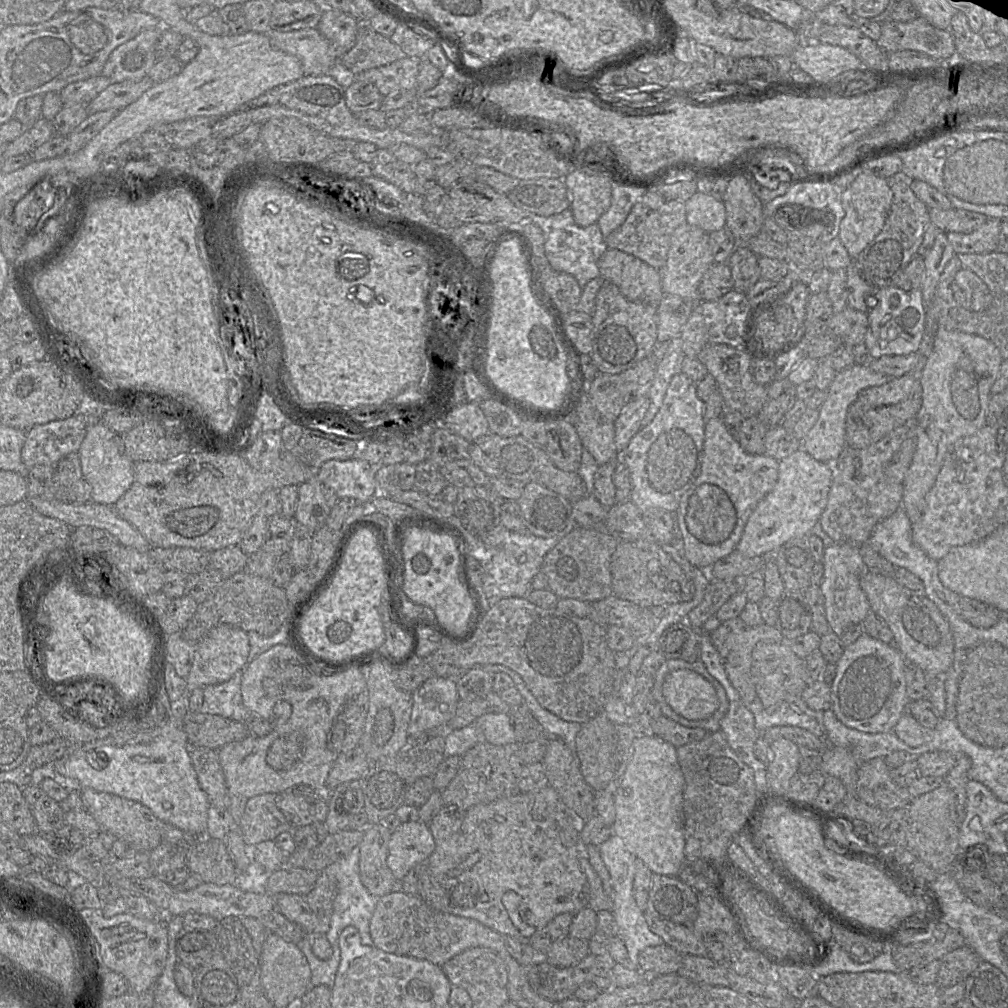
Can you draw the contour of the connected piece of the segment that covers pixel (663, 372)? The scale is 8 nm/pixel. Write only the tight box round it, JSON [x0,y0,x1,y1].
[642,336,685,427]

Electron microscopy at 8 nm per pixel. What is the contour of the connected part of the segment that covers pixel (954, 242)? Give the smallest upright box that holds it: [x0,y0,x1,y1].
[947,218,1002,254]

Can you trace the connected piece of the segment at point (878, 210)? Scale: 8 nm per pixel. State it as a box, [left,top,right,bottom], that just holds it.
[839,172,893,259]

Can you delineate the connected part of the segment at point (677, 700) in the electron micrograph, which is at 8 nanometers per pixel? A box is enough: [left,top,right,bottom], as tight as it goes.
[662,669,719,720]

